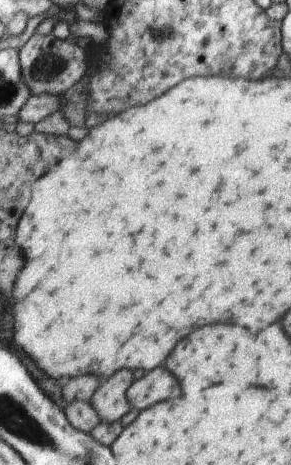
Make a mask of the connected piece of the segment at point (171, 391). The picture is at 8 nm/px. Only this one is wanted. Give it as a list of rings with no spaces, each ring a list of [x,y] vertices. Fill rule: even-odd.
[[[158,367],[135,381],[128,391],[128,400],[134,408],[142,411],[148,410],[164,399],[178,397],[178,395],[182,395],[182,387],[178,379],[170,371]]]

